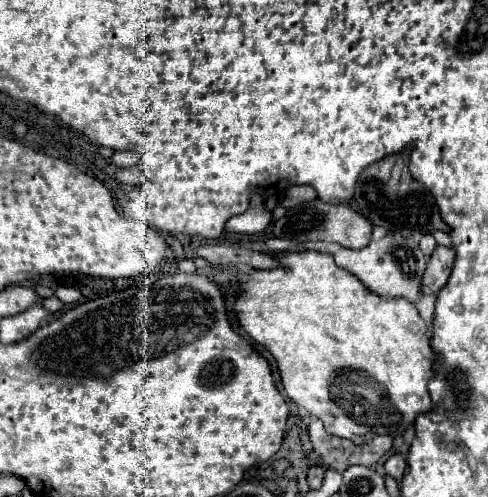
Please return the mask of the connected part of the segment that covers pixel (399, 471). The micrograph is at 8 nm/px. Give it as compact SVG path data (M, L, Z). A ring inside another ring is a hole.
M396 453L396 455L390 455L388 461L384 463L384 471L386 471L386 475L392 477L392 479L396 479L396 481L402 479L404 469L406 469L406 461L404 461L404 457L398 455L398 453Z

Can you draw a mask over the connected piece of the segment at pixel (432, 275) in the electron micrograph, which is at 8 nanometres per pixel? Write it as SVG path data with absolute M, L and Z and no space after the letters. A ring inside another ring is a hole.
M436 247L434 249L434 253L428 261L428 269L424 273L424 281L422 281L424 293L428 293L428 295L438 293L446 285L450 271L454 267L454 257L456 257L456 253L452 247Z

